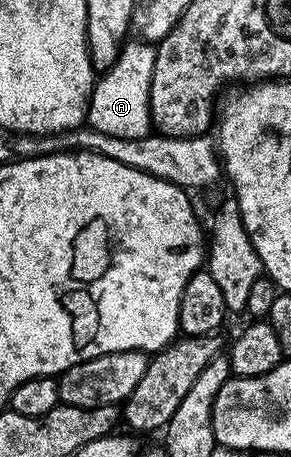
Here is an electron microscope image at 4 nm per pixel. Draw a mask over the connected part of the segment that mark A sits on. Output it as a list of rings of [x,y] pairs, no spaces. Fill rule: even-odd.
[[[139,37],[133,40],[133,43],[132,40],[125,42],[112,68],[95,80],[92,95],[88,98],[87,126],[110,137],[133,139],[149,134],[153,130],[150,85],[154,77],[156,48]]]

